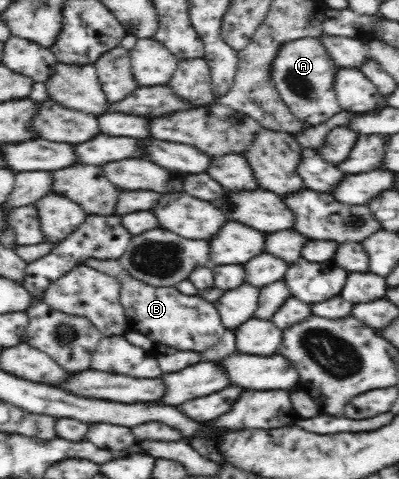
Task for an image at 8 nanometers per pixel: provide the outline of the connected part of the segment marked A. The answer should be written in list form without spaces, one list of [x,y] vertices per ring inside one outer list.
[[[318,37],[298,38],[278,48],[272,62],[272,81],[290,111],[297,118],[317,126],[342,111],[333,87],[337,69],[339,67],[331,60]]]

